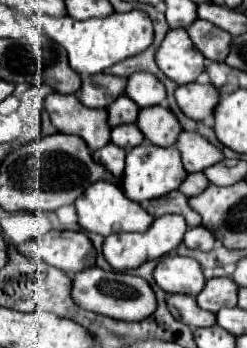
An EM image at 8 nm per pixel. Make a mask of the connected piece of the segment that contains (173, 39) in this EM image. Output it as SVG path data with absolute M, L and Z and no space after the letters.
M185 28L167 32L165 40L155 52L155 64L167 78L175 80L177 84L195 82L197 76L205 70L205 58L201 52L197 52L197 48L193 48Z

